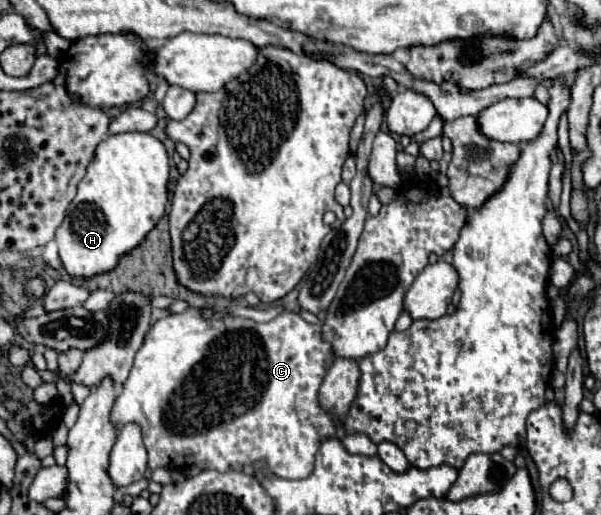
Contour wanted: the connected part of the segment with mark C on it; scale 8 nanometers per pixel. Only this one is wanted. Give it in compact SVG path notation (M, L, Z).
M187 308L185 312L169 314L169 316L161 318L159 322L155 322L155 326L151 326L149 334L145 336L143 346L135 354L131 374L129 374L127 382L123 384L123 390L119 392L119 396L115 400L115 406L111 410L111 422L117 424L117 426L127 424L127 422L135 422L135 424L141 426L143 442L145 442L145 448L149 452L149 468L151 470L155 470L159 466L185 468L185 466L195 464L201 470L213 468L213 470L219 470L219 472L227 472L227 470L239 470L245 464L255 464L259 460L265 460L269 470L279 478L291 478L293 480L293 478L309 476L313 472L315 454L319 450L321 440L329 438L329 436L335 436L333 416L327 410L323 410L321 404L319 404L319 388L321 388L321 382L327 374L327 360L331 356L331 344L323 340L321 326L319 324L309 324L307 320L303 320L295 312L281 312L271 322L259 324L259 322L249 320L249 318L231 316L231 314L225 314L225 312L215 310L215 308L213 308L213 316L205 318L203 310L205 308Z

